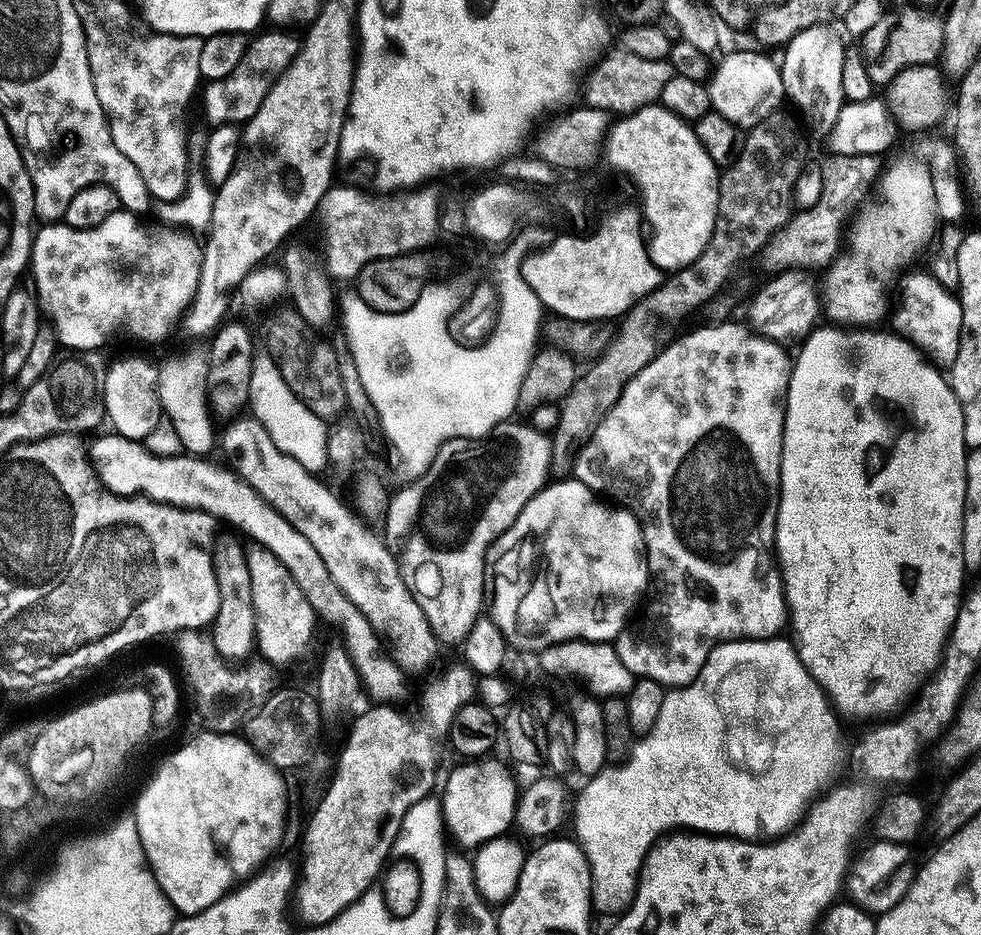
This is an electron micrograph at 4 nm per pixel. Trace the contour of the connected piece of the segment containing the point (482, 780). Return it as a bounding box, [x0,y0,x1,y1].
[442,758,518,850]

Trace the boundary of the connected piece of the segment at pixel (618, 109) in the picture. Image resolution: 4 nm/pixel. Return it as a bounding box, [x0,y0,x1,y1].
[583,48,675,116]

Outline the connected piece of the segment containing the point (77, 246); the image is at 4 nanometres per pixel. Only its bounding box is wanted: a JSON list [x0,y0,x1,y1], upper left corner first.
[30,210,201,350]

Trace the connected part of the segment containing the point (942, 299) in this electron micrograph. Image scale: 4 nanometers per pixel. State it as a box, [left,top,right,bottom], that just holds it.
[890,270,962,370]

